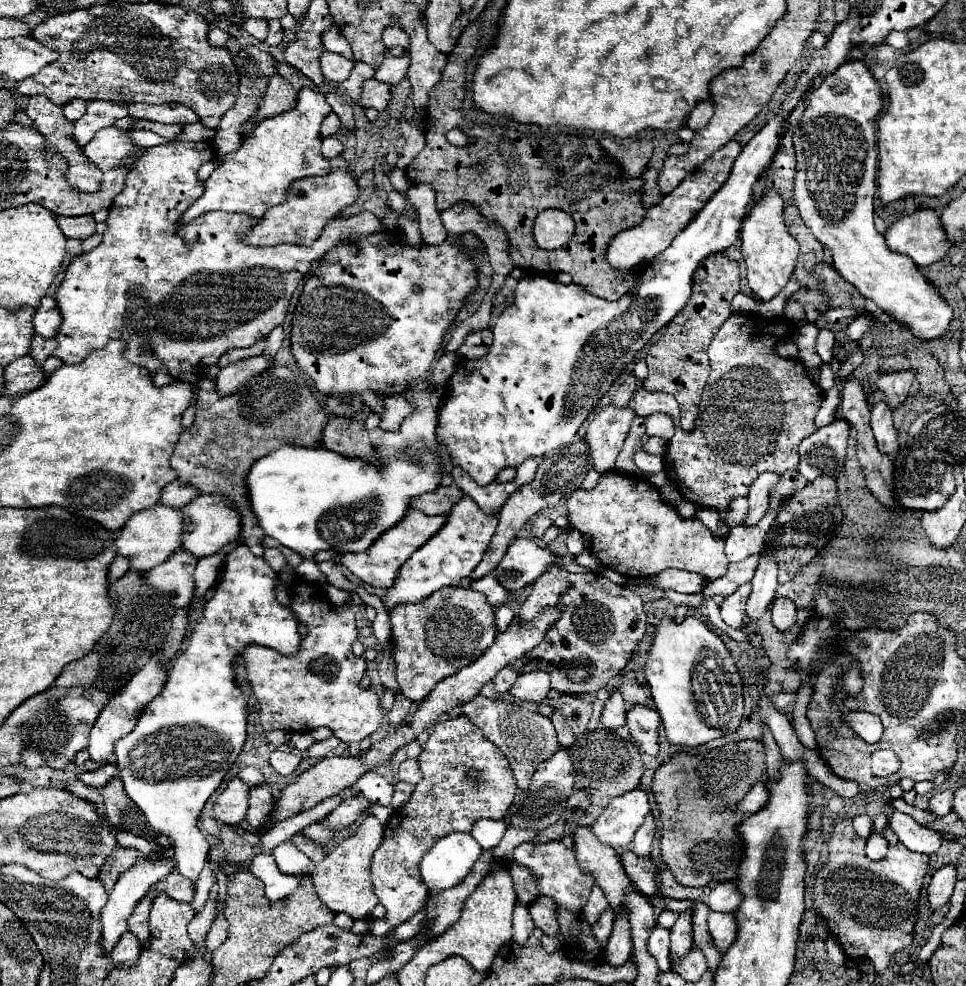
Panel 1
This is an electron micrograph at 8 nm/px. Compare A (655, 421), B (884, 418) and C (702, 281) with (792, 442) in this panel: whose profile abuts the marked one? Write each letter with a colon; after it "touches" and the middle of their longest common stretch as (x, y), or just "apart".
A: touches (669, 416)
B: apart
C: touches (702, 390)

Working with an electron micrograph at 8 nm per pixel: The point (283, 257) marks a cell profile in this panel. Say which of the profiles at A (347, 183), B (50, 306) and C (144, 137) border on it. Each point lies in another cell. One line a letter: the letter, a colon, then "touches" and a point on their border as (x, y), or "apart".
A: touches (286, 243)
B: touches (61, 315)
C: touches (155, 145)

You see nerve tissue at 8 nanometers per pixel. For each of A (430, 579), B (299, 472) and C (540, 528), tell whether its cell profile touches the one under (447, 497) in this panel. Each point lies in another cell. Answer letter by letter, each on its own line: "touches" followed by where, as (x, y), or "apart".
A: touches (455, 504)
B: touches (422, 494)
C: apart

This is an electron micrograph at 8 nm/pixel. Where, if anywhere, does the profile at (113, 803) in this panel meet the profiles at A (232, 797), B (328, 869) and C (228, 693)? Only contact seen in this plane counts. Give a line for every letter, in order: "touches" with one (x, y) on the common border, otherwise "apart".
A: apart
B: apart
C: touches (132, 800)

